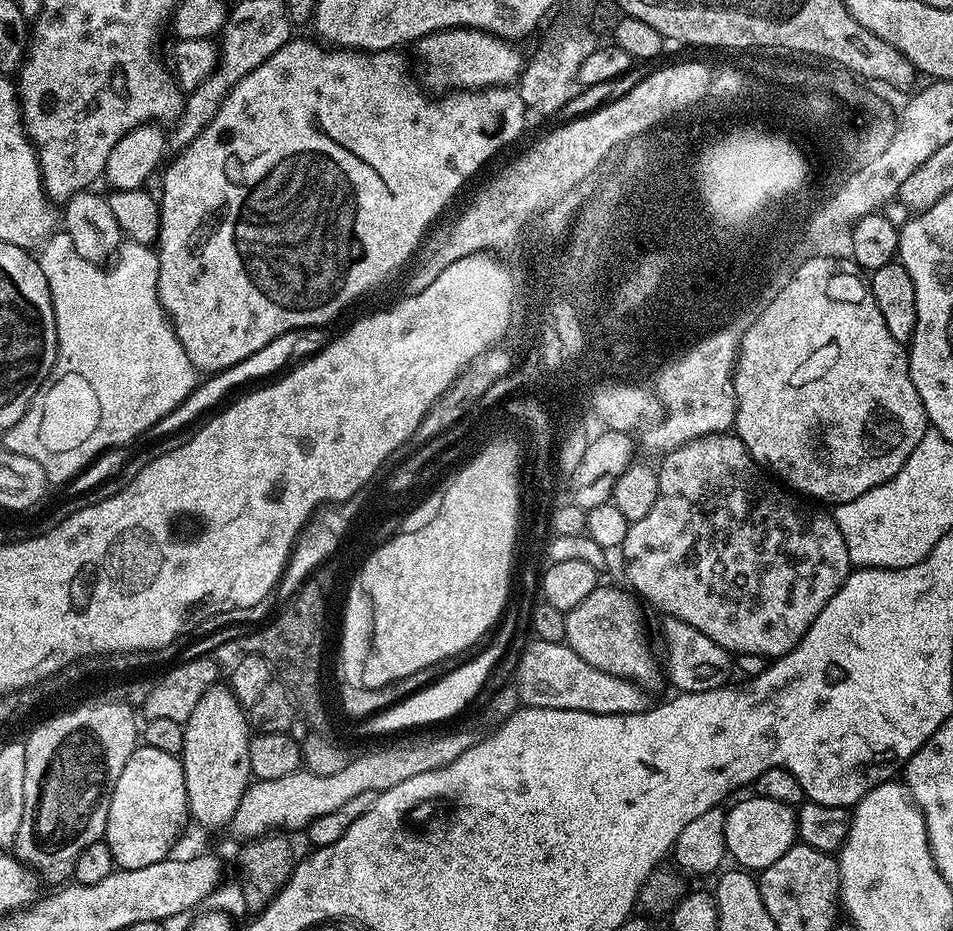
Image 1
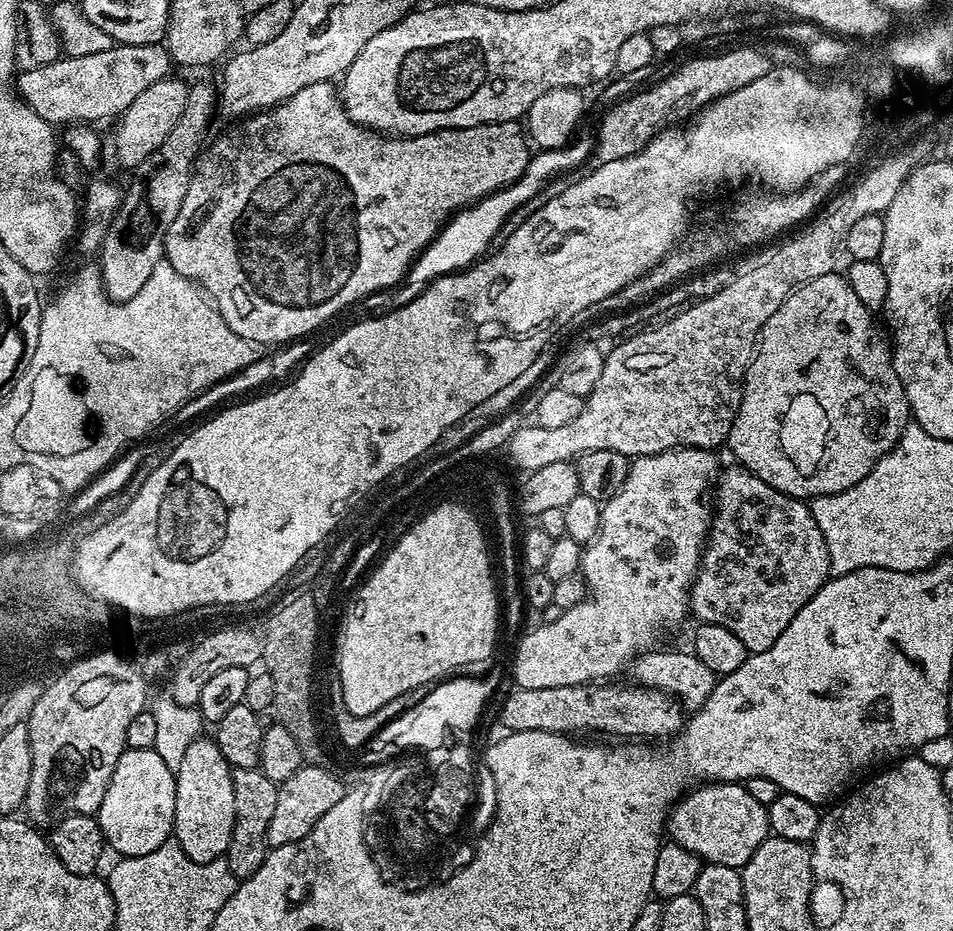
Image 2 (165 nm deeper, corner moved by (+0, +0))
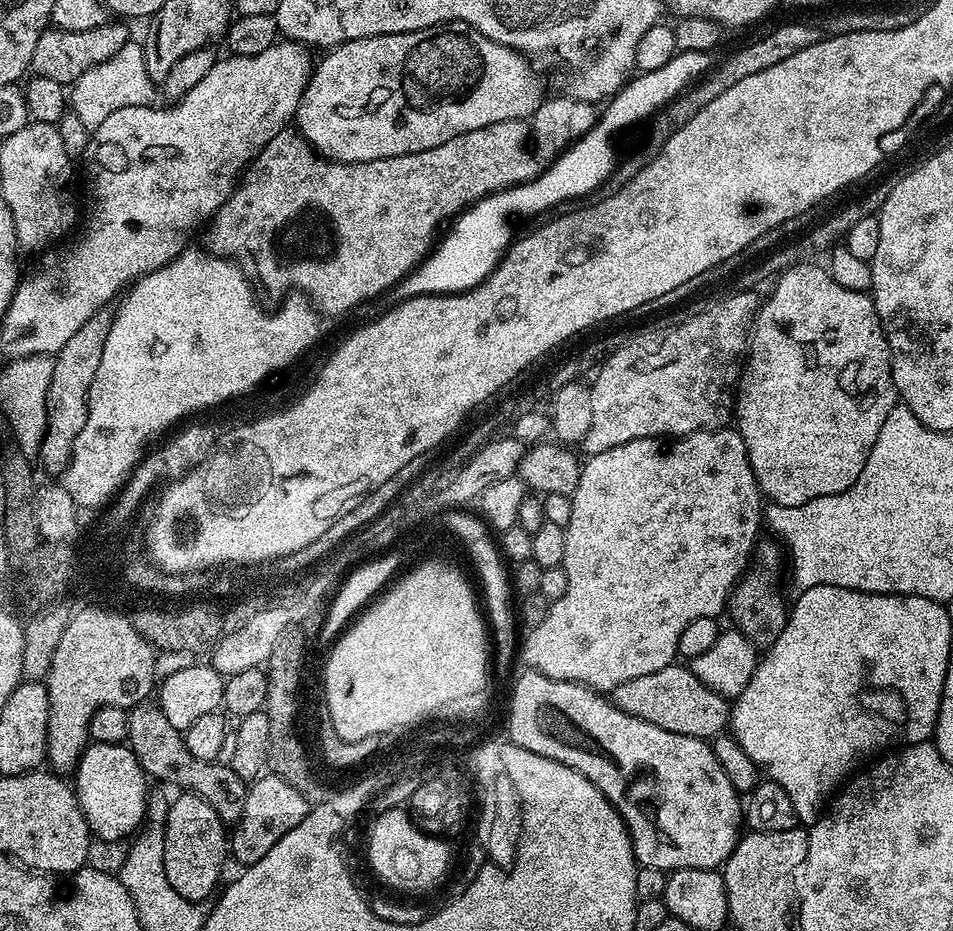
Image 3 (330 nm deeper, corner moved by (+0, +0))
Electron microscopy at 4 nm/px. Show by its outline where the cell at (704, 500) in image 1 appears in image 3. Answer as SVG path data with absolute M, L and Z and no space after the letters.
M757 543L754 563L732 589L726 609L727 615L732 615L732 620L736 623L733 624L735 631L744 635L757 650L766 650L774 646L774 642L778 642L778 634L782 634L790 611L789 605L784 605L784 600L776 589L776 571L780 568L780 552L782 553L781 545L776 544Z

